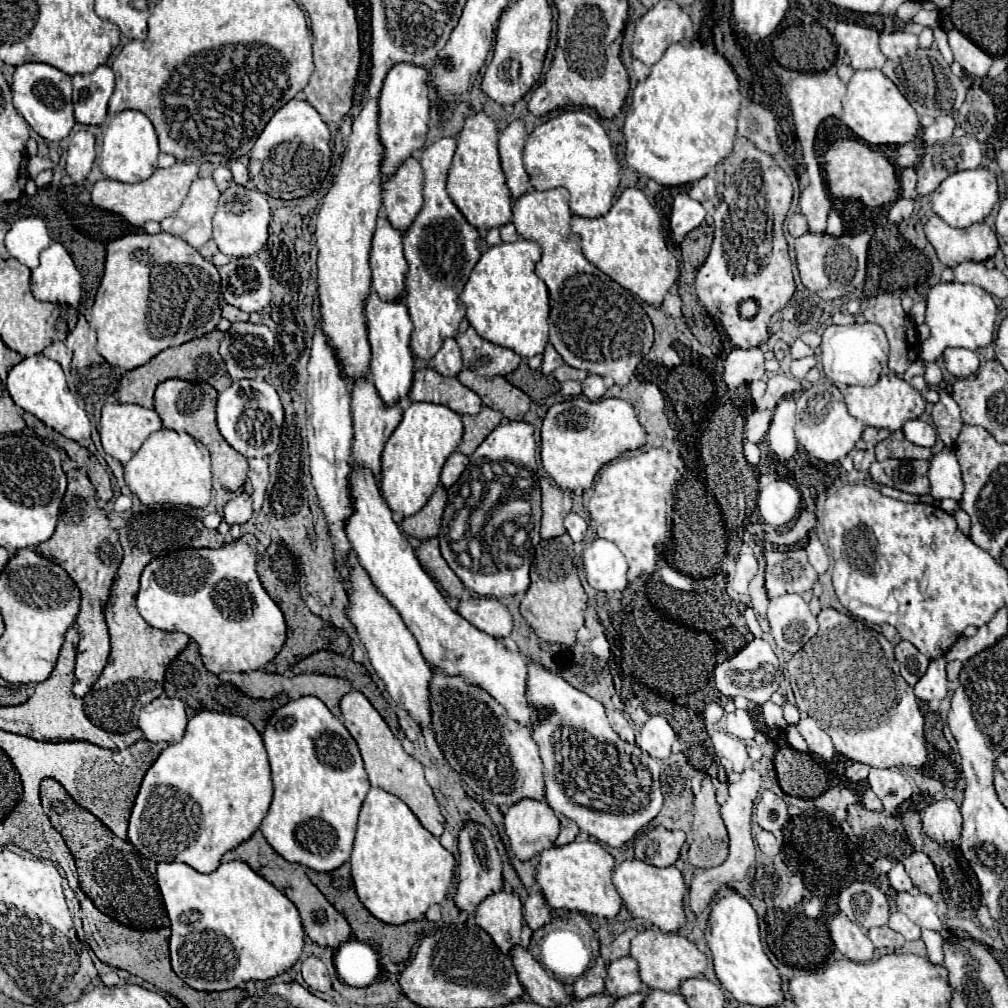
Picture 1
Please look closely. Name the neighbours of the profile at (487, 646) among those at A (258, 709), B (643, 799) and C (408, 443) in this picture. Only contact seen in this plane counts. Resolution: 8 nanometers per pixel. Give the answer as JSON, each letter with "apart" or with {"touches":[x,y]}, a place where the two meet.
{"A":"apart","B":{"touches":[531,701]},"C":{"touches":[383,498]}}

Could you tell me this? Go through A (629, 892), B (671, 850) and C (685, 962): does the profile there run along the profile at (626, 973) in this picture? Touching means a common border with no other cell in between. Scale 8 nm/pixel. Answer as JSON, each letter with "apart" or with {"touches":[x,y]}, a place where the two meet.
{"A":"apart","B":"apart","C":{"touches":[638,969]}}

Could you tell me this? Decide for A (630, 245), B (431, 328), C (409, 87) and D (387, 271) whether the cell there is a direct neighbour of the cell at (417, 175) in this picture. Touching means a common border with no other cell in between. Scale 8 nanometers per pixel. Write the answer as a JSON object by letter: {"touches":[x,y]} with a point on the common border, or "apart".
{"A":"apart","B":{"touches":[422,195]},"C":{"touches":[397,168]},"D":{"touches":[391,223]}}

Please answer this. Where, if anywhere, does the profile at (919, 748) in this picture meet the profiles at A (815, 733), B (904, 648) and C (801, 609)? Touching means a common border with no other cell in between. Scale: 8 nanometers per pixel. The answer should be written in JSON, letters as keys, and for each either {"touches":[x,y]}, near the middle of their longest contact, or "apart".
{"A":{"touches":[822,729]},"B":{"touches":[899,669]},"C":{"touches":[809,639]}}

